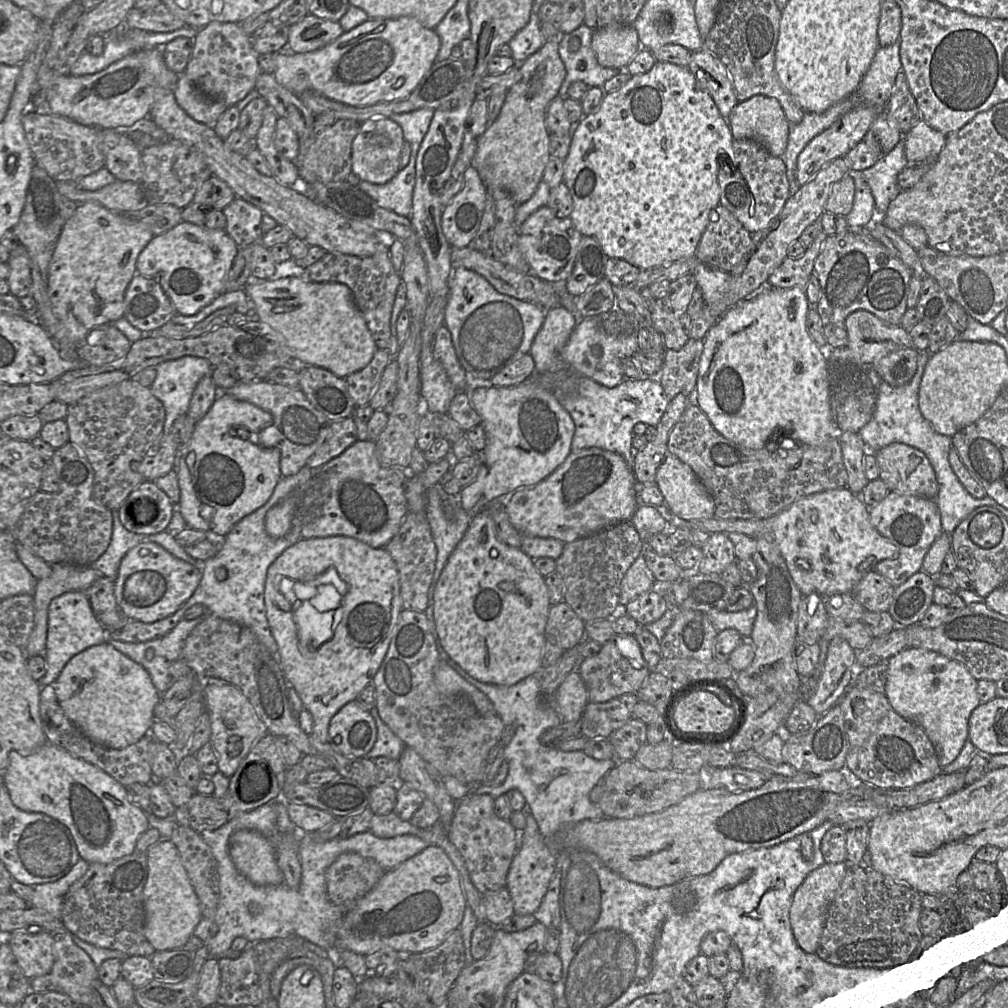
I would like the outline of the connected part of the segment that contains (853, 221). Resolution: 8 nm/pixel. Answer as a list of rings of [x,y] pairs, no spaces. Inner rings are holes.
[[[850,170],[855,182],[854,204],[846,217],[849,228],[870,226],[876,220],[876,206],[871,188],[863,171]]]

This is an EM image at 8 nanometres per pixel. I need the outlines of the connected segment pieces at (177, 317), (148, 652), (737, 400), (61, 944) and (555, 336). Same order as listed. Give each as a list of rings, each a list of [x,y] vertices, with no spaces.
[[[239,289],[237,291],[224,292],[193,315],[186,316],[176,313],[169,322],[178,325],[195,325],[204,320],[216,310],[227,306],[233,306],[236,312],[242,313],[244,315],[249,310],[254,309],[251,299],[246,295],[244,290]]]
[[[182,621],[169,635],[146,642],[128,643],[109,639],[106,643],[140,664],[149,673],[157,691],[163,694],[175,683],[169,666],[182,658],[186,638],[199,622]]]
[[[767,287],[753,296],[730,307],[723,316],[709,329],[703,339],[703,352],[698,366],[698,377],[694,402],[706,414],[715,430],[726,439],[751,450],[765,448],[766,444],[779,433],[785,433],[791,439],[802,444],[817,446],[830,436],[836,435],[831,407],[831,393],[828,381],[828,360],[824,348],[818,346],[808,333],[806,321],[811,305],[800,287]]]
[[[68,932],[53,935],[55,955],[53,966],[47,974],[30,980],[30,992],[60,993],[67,995],[74,1005],[88,1005],[89,985],[98,979],[98,969],[88,954],[75,945],[72,938]]]
[[[558,307],[545,311],[543,325],[529,351],[537,373],[542,373],[543,367],[560,370],[568,367],[560,352],[577,324],[575,316],[566,308]]]

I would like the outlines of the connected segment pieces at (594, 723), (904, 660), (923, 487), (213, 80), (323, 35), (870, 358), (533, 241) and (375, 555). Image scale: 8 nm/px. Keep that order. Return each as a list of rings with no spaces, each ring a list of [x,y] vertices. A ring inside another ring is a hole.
[[[623,694],[606,703],[588,703],[580,722],[581,736],[586,740],[609,740],[632,717],[638,699],[635,694]]]
[[[905,648],[887,661],[887,681],[884,695],[892,709],[901,717],[918,725],[933,744],[941,768],[950,765],[968,740],[968,722],[971,713],[980,705],[978,681],[965,666],[957,661],[923,648]]]
[[[891,443],[876,451],[881,479],[889,492],[935,500],[938,483],[934,469],[919,449],[903,443]]]
[[[211,22],[197,30],[193,52],[184,74],[204,94],[222,100],[228,107],[235,106],[255,88],[260,70],[258,54],[237,23]]]
[[[307,14],[289,27],[287,47],[290,53],[306,53],[323,48],[344,33],[339,21]]]
[[[866,310],[851,313],[845,320],[845,326],[848,334],[847,347],[852,350],[854,357],[864,364],[872,364],[893,351],[915,347],[908,331],[902,326],[891,326]]]
[[[548,205],[531,214],[518,229],[518,247],[538,278],[547,282],[566,282],[571,276],[582,235],[569,217],[557,217]]]
[[[331,536],[325,538],[300,539],[297,543],[287,548],[269,567],[265,585],[265,607],[268,624],[279,653],[279,664],[289,687],[293,688],[304,709],[313,718],[313,731],[310,742],[316,750],[324,750],[328,742],[328,728],[332,717],[346,704],[354,701],[369,685],[383,666],[385,657],[397,626],[398,617],[402,611],[400,596],[400,582],[396,566],[384,548],[372,548],[368,544],[346,536]],[[311,644],[315,651],[309,651],[307,645]]]

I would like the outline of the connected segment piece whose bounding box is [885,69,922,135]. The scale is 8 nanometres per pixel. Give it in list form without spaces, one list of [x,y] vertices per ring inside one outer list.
[[[901,69],[895,79],[892,95],[885,107],[888,122],[905,135],[922,119],[916,100]]]

